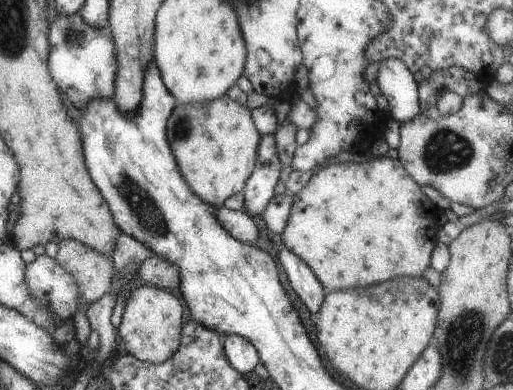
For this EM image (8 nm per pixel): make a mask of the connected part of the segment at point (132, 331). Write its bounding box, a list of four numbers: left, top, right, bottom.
[118,285,182,364]

